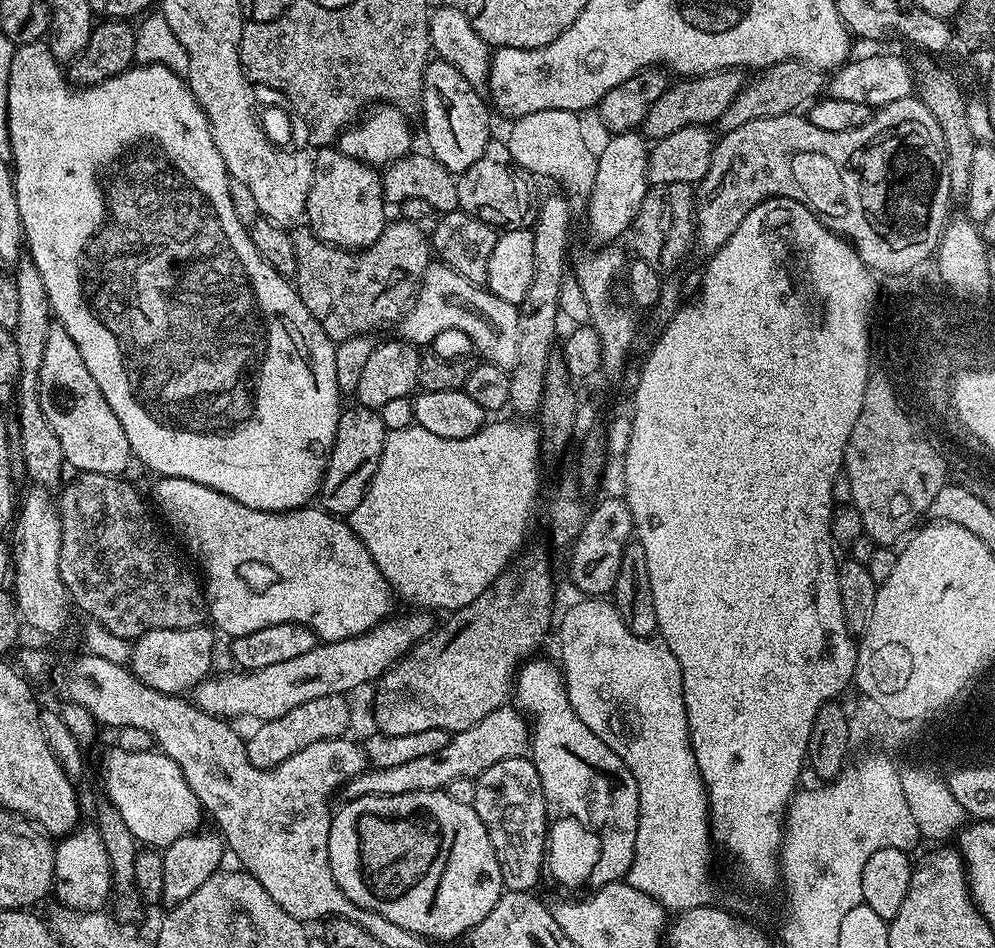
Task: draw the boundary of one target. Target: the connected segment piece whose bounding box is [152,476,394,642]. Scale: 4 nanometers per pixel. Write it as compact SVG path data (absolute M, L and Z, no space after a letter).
M162 476L155 481L156 489L152 496L156 499L155 511L162 517L163 523L173 528L180 535L180 540L192 551L194 559L200 563L199 571L205 572L208 577L203 577L202 587L206 597L206 612L211 623L215 625L221 633L228 635L228 638L238 636L249 636L258 630L266 630L266 626L278 626L279 624L300 624L304 628L309 628L315 632L317 637L324 642L338 642L346 638L354 638L366 630L370 630L376 624L381 624L383 620L389 619L393 615L392 600L394 593L386 582L382 570L376 569L374 558L368 556L366 546L360 545L358 534L352 532L352 528L346 522L338 522L337 517L331 514L322 514L321 509L316 506L305 506L302 508L291 508L288 512L263 512L254 510L250 506L242 506L234 498L214 490L210 486L202 486L198 482L190 482L186 478L174 478L173 476Z

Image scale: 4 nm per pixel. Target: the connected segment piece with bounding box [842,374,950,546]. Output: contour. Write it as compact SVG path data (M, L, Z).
M869 375L862 398L862 410L858 410L858 422L854 422L854 430L850 430L850 438L844 451L842 472L850 478L852 505L856 507L858 514L862 514L864 535L869 536L877 546L892 546L895 545L895 540L903 541L913 531L916 519L931 509L934 498L938 498L938 490L944 488L950 476L949 465L945 463L943 455L927 439L924 441L916 437L918 432L913 421L900 406L902 407L902 400L888 376Z

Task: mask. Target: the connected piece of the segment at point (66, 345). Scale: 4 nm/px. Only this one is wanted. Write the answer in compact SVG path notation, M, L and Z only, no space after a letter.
M53 326L46 338L46 351L42 354L42 370L38 370L38 394L42 402L42 414L46 414L46 422L50 422L54 434L58 434L58 442L62 442L62 454L69 469L111 476L126 472L128 463L134 458L132 447L126 438L126 430L122 430L118 414L110 410L110 402L102 394L102 390L98 390L94 374L86 370L86 362L82 362L82 354L78 354L74 338L62 327Z

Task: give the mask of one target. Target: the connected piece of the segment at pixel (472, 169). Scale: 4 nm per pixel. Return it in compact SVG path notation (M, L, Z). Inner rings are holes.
M493 139L482 150L482 158L474 162L465 172L459 173L458 186L459 211L470 214L482 222L491 224L497 230L506 228L527 228L534 220L534 200L532 204L532 184L529 173L510 156L505 141Z

